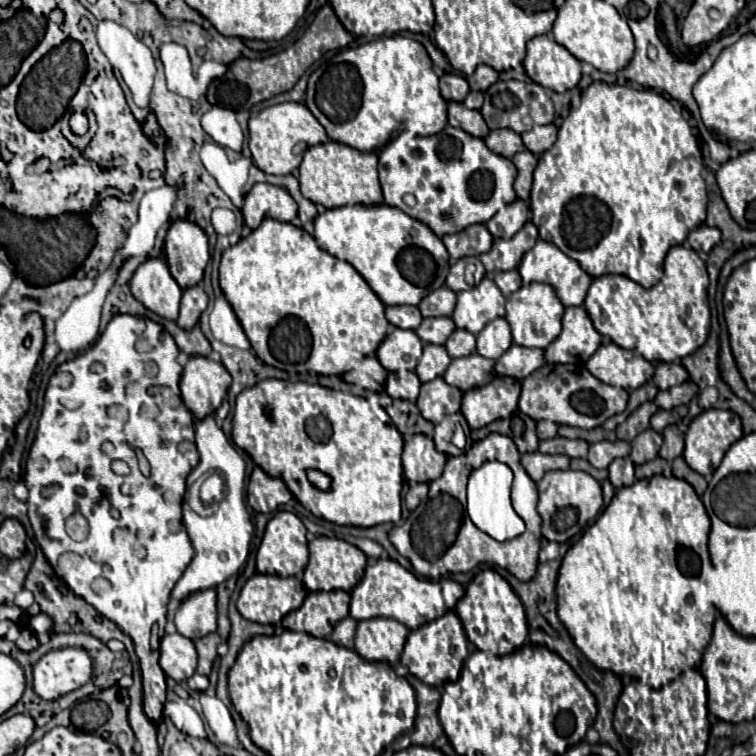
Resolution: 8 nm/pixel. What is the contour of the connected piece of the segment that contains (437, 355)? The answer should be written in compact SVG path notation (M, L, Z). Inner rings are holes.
M425 344L423 346L423 356L421 360L417 362L417 376L421 382L429 382L437 376L443 376L445 368L449 366L451 358L445 350L445 346L439 346L439 344Z

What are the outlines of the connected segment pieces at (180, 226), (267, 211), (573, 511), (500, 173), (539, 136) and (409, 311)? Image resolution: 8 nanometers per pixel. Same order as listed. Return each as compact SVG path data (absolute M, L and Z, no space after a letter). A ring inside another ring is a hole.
M177 218L171 222L165 238L165 258L171 276L181 288L195 286L203 278L209 260L209 244L205 230L189 220Z
M255 184L245 196L243 204L245 224L255 230L263 218L275 218L283 222L291 222L297 216L297 204L285 192L285 188L271 184Z
M551 470L547 472L541 482L537 482L539 488L539 504L537 512L543 518L541 534L547 540L555 542L567 542L573 536L581 534L601 512L603 508L603 496L599 482L581 470Z
M445 126L439 134L433 136L411 136L409 132L401 132L379 152L379 180L385 204L397 206L411 218L425 222L439 238L445 234L461 232L471 224L485 224L499 210L499 206L513 202L517 198L513 190L515 176L517 168L513 168L509 158L497 156L485 146L481 138L469 136L467 132L461 132L461 128L453 126ZM407 194L415 196L415 206L407 206L403 202Z
M555 124L537 126L537 128L531 128L529 132L523 132L521 138L523 138L525 148L529 152L541 154L541 152L549 150L555 144L555 140L557 140L557 126Z
M387 306L385 308L387 320L397 326L397 328L407 328L407 330L417 330L423 316L417 306Z

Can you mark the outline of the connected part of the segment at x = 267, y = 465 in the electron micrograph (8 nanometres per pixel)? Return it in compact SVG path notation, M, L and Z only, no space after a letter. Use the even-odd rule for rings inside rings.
M267 378L255 386L245 388L237 396L231 438L235 446L245 450L269 476L281 476L291 494L317 518L343 526L363 528L385 523L397 525L402 521L403 437L381 406L375 406L373 414L373 406L361 396L325 388L321 384ZM307 468L317 468L333 478L331 494L319 492L307 482Z

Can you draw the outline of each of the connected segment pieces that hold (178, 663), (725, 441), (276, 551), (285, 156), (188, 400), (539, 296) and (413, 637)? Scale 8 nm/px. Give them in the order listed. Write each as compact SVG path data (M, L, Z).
M179 632L165 634L161 638L159 648L159 664L167 676L171 676L177 682L185 682L195 674L197 668L197 652L193 646L193 640L181 636Z
M705 410L701 412L689 426L687 434L685 434L685 452L683 458L687 460L687 464L699 472L701 476L711 476L715 472L715 468L721 464L725 452L729 450L729 446L733 442L737 442L743 436L743 428L741 428L741 418L735 412L729 410Z
M277 512L265 528L261 546L257 550L257 572L261 574L273 574L273 576L297 576L303 574L303 568L307 566L307 528L303 526L303 522L291 514L291 512Z
M303 102L275 104L249 118L249 150L253 154L255 166L265 174L293 174L303 158L301 146L309 148L327 140L329 136L325 128L317 122L317 118Z
M193 356L193 360L185 364L179 386L181 398L193 416L205 418L219 408L229 384L231 376L221 362L205 356Z
M531 282L515 290L507 298L507 322L511 326L513 342L529 348L547 348L559 334L561 334L561 318L565 312L565 306L561 300L557 300L557 292L553 286L543 282Z
M447 612L445 616L409 632L403 654L401 654L401 664L407 666L409 672L417 676L421 682L443 686L447 682L457 680L467 656L469 656L469 640L465 636L463 624L455 612Z

